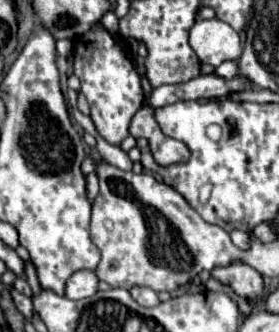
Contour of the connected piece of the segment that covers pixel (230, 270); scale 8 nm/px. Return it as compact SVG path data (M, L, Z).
M233 263L229 267L217 267L211 277L223 285L229 285L239 297L253 301L263 295L263 277L253 267L243 263Z

